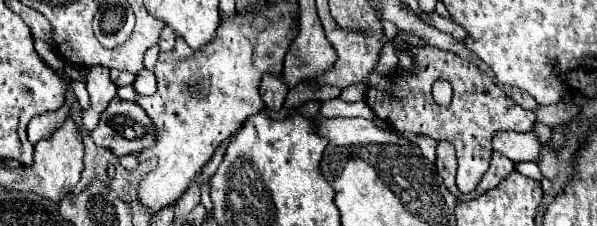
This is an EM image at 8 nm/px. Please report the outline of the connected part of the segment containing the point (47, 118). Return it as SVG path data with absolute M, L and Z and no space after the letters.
M68 90L65 96L65 103L60 110L56 112L46 112L40 116L34 116L28 124L28 140L32 144L36 144L38 140L42 140L46 134L50 134L56 126L60 126L66 118L66 114L70 111L70 104L77 101L77 97L73 90Z

